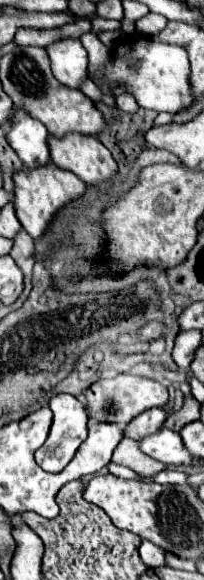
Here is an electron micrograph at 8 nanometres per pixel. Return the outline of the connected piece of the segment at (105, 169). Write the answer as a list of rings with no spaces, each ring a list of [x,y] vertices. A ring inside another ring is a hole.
[[[68,135],[62,139],[50,137],[52,161],[56,167],[74,173],[86,185],[98,185],[118,175],[118,163],[110,149],[106,149],[96,137]]]

